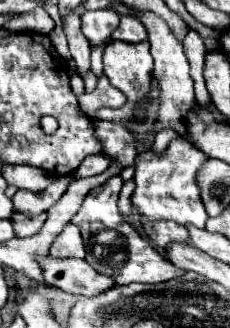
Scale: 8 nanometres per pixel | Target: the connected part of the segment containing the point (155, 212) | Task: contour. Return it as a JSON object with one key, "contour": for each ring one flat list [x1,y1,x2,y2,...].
{"contour":[[177,138,169,144,169,148,157,156,153,150,147,150,137,156,135,160,135,194,131,196,133,206,137,208,139,216,147,218,149,222,157,220,173,220,181,226,197,226,205,228,207,212,199,198,199,186,195,182,195,174,207,156,191,146,185,138]]}

